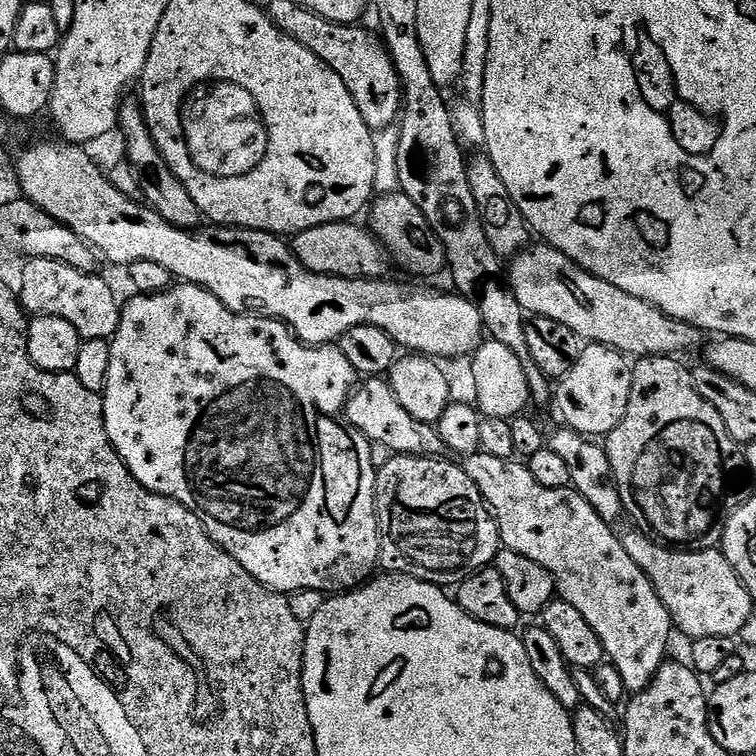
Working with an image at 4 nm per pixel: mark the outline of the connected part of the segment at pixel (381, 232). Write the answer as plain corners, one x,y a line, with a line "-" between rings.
399,190
381,195
379,199
370,208
370,231
384,245
389,257
416,276
436,276
440,271
443,273
446,268
444,247
438,234
434,234
430,222
426,222
426,214
422,214
412,199

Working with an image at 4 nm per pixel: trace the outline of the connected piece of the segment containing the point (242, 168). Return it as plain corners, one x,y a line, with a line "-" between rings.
217,83
202,96
195,95
181,109
184,140
191,160
204,173
216,177
242,177
260,164
268,149
268,131
249,91

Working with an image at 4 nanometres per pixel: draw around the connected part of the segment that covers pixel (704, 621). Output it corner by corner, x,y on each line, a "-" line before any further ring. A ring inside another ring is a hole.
643,531
623,533
624,549
634,562
650,578
658,598
666,606
670,614
673,625
680,628
688,635
688,638
697,640
698,638
722,638
723,636
739,637
741,630
746,626
747,619
754,611
754,601
742,586
734,566
724,557
723,551
719,547
708,548
705,552
685,552
679,548
670,548
655,539
649,538

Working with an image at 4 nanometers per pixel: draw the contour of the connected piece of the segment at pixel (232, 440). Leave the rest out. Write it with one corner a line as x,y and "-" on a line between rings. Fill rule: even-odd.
176,282
165,292
156,292
153,296
136,294
133,297
129,304
125,303
121,307
118,330
113,334
110,341
110,370
106,370
106,386
102,393
102,399
104,401
104,425
106,426
108,441
114,446
114,450
120,455
122,462
130,470
134,479
146,490
156,492
159,496
168,496
170,499
178,501
182,506
186,506
186,510
190,510
202,522
202,526
208,531
208,537
222,550
226,550
226,554
230,554
230,558
234,558
234,562
238,562
238,566
242,566
242,570
246,570
246,574
253,576
262,587
269,588
272,592
291,594
302,590
318,590
325,594
343,594
367,584
369,580
373,579
380,563
380,527
376,517
376,474
378,469
370,462
370,441
362,435
353,434
339,419
336,421
332,417
339,417
343,413
349,396
352,395
358,384
358,374
354,370
354,366
350,366
346,354
342,354
342,350
338,346
304,344
292,335
288,325
283,320
270,320
266,316
232,312
222,302
218,302
218,298
214,298
214,294
210,294
205,288
200,288
197,284

